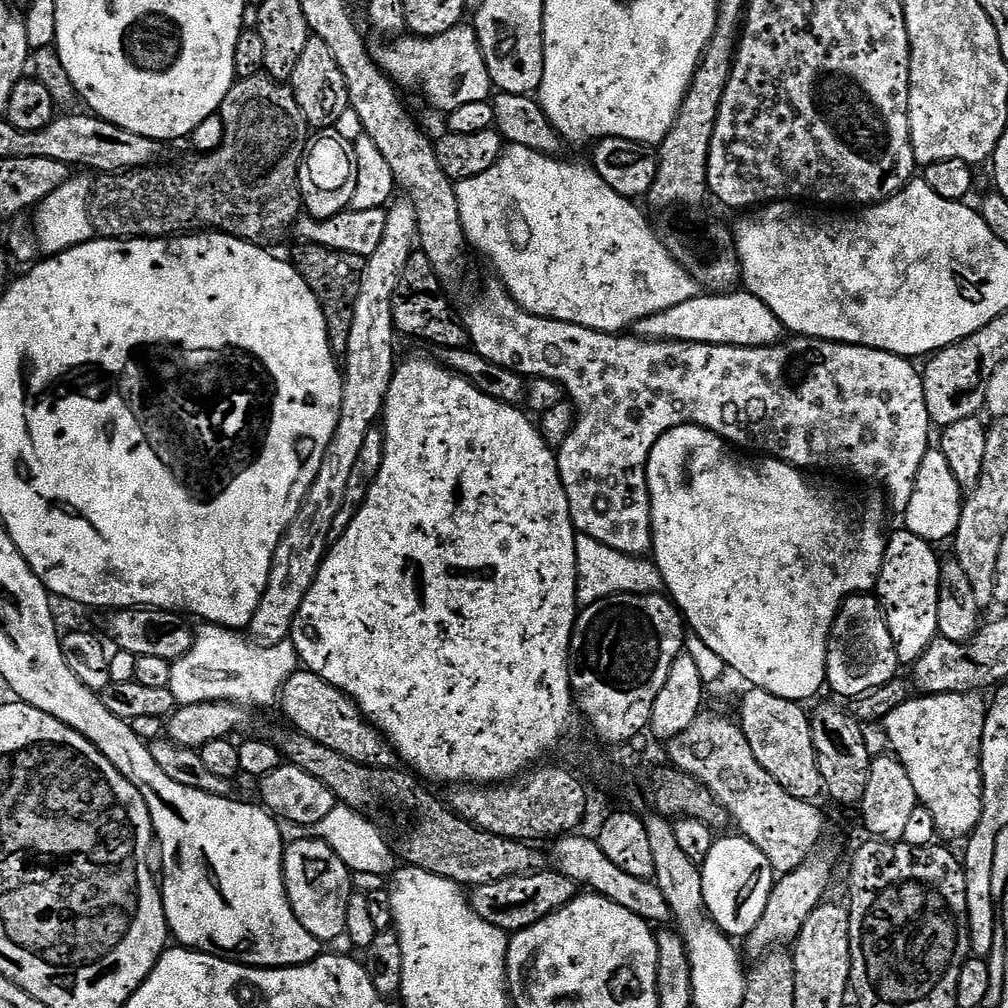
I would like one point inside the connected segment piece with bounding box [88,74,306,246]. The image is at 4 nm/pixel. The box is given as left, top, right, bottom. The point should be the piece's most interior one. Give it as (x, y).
(249, 188)

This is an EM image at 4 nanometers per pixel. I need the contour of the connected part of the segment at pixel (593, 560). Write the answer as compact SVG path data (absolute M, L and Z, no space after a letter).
M589 536L576 538L576 602L587 606L610 596L651 596L664 588L662 574L651 559L627 556Z

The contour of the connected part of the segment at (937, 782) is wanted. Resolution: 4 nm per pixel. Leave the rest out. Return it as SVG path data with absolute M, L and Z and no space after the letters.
M947 692L937 696L917 695L902 706L898 706L882 721L882 728L888 735L891 751L906 766L910 783L914 785L917 801L928 811L932 824L944 836L967 837L982 818L984 801L984 779L980 773L980 751L984 737L984 723L988 717L988 704L978 692Z

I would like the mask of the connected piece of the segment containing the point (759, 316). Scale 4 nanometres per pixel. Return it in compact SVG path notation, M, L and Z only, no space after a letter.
M733 290L723 294L698 294L695 299L682 302L682 306L670 306L670 310L662 310L653 316L647 316L634 326L637 337L645 340L667 340L686 344L729 344L735 348L770 348L779 345L782 340L782 325L778 317L759 300L746 290Z

